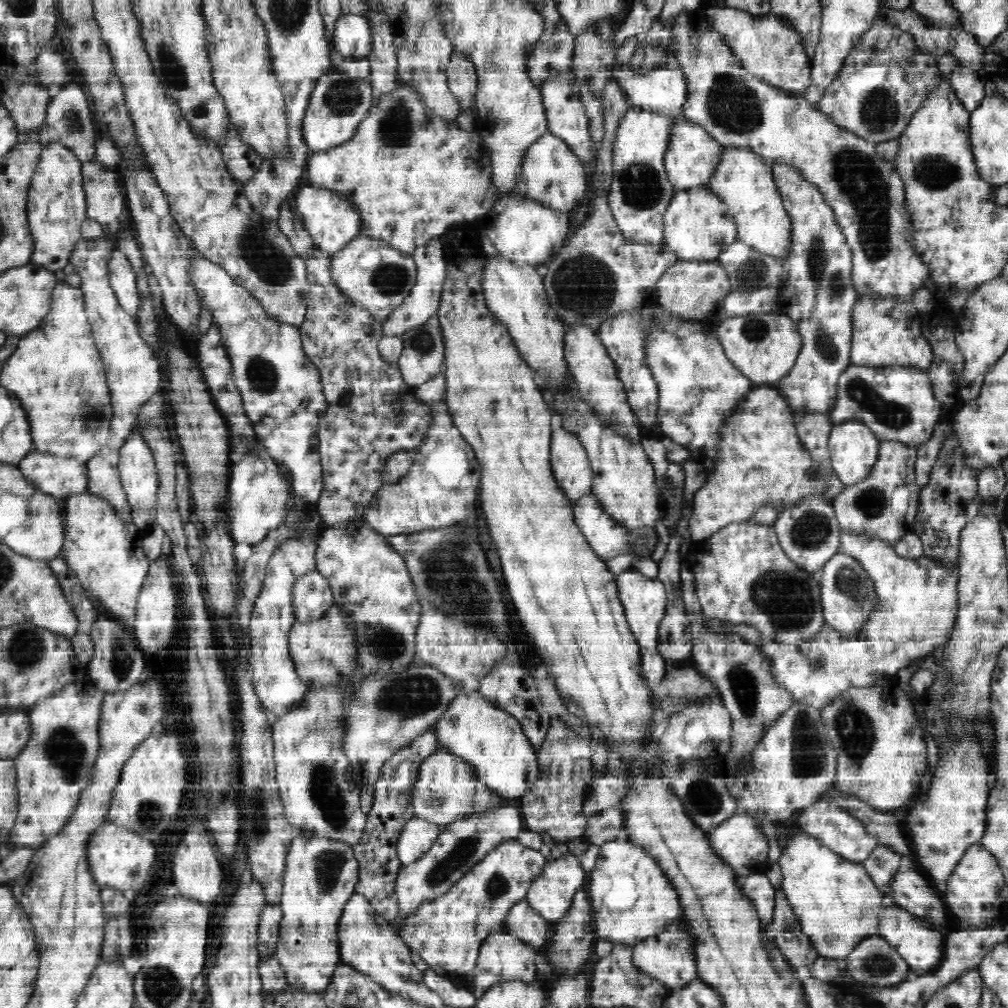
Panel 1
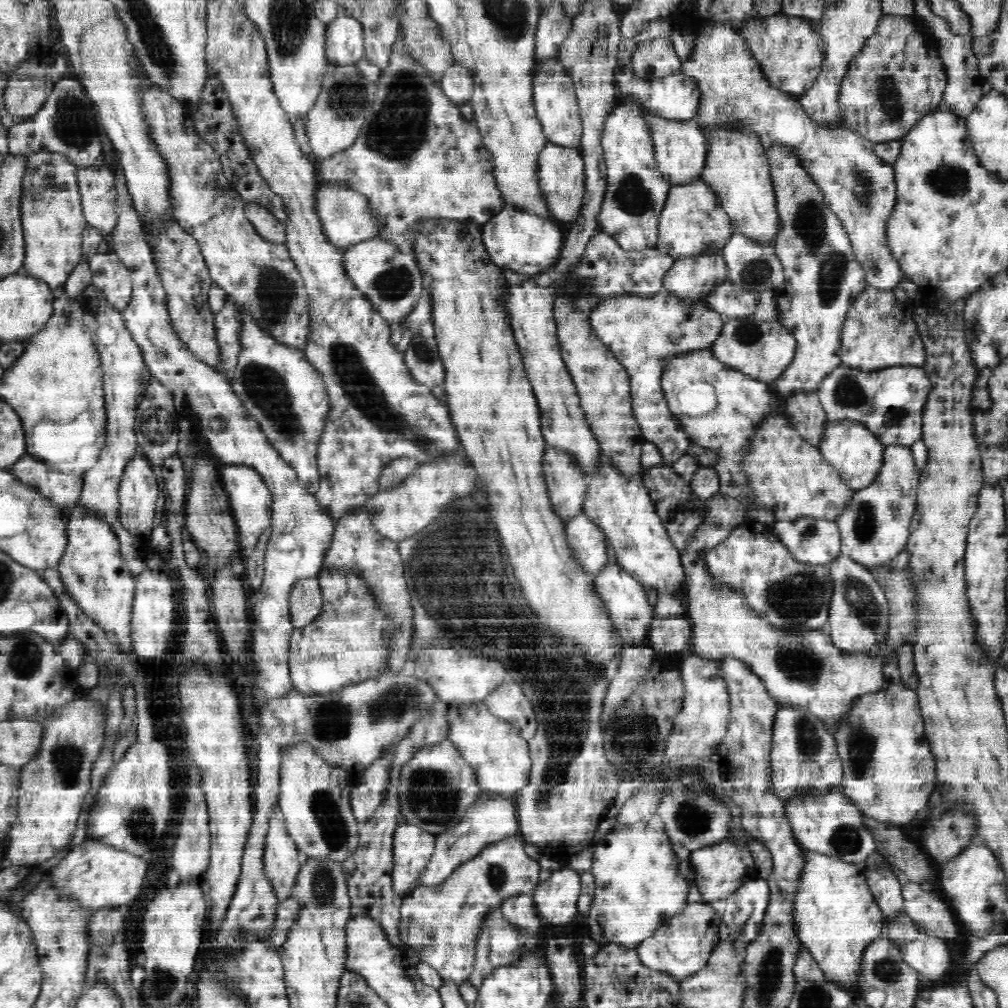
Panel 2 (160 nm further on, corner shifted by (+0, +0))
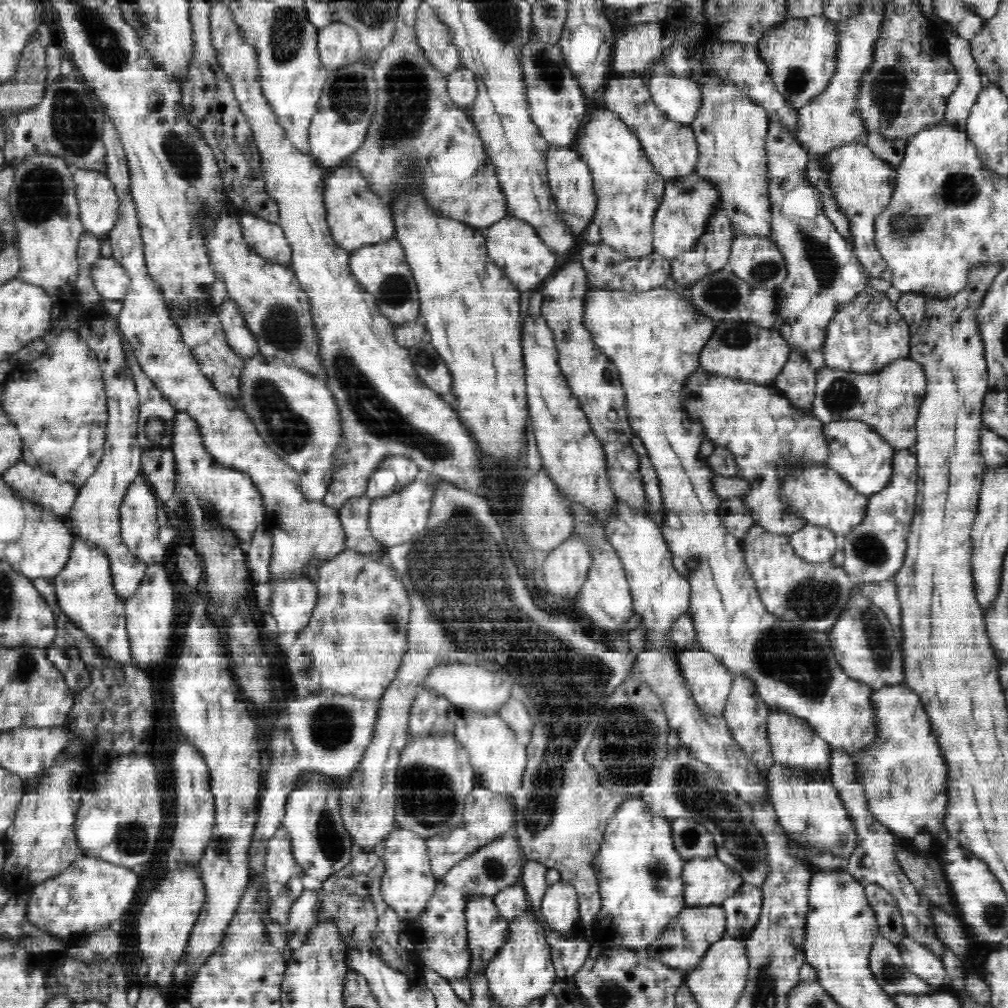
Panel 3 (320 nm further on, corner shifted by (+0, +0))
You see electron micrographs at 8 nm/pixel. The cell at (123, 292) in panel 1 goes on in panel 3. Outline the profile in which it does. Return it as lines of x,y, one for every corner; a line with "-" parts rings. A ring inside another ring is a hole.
100,257
91,266
92,282
95,289
106,300
120,301
125,298
130,288
130,277
126,269
112,257

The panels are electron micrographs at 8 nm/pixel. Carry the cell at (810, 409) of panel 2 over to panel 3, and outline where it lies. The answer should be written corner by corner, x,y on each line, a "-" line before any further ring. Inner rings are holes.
792,347
785,367
771,387
777,392
782,392
798,410
810,413
815,399
816,371
803,357

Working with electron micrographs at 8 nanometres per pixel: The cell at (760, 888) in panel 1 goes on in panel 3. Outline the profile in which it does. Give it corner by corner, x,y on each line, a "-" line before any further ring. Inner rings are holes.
744,883
732,896
724,900
721,907
726,913
727,934
742,942
759,922
763,890

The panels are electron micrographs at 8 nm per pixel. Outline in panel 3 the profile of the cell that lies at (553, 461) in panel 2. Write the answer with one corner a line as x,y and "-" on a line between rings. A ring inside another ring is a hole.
544,466
542,470
529,477
524,488
521,501
522,528
525,528
525,535
529,536
529,543
538,552
548,556
556,546
562,544
573,534
573,524
576,520
570,512
570,502
566,498
565,492
558,492
557,485
554,484
552,477
546,472

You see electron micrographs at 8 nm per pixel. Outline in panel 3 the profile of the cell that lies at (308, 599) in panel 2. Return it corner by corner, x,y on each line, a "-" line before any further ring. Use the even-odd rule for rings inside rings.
304,576
274,586
271,610
277,631
279,634
299,633
306,628
318,602
317,586

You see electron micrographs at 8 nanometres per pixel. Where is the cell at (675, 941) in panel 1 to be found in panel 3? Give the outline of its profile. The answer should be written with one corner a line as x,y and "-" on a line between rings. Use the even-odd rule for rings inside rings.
721,905
686,907
666,926
664,933
646,949
650,958
685,973
698,966
711,944
727,933
726,913

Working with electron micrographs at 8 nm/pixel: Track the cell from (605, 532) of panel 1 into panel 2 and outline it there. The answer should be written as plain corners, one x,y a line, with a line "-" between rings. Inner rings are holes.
584,512
572,516
566,524
565,539
589,576
596,576
608,563
605,541
608,538
600,525
590,520

